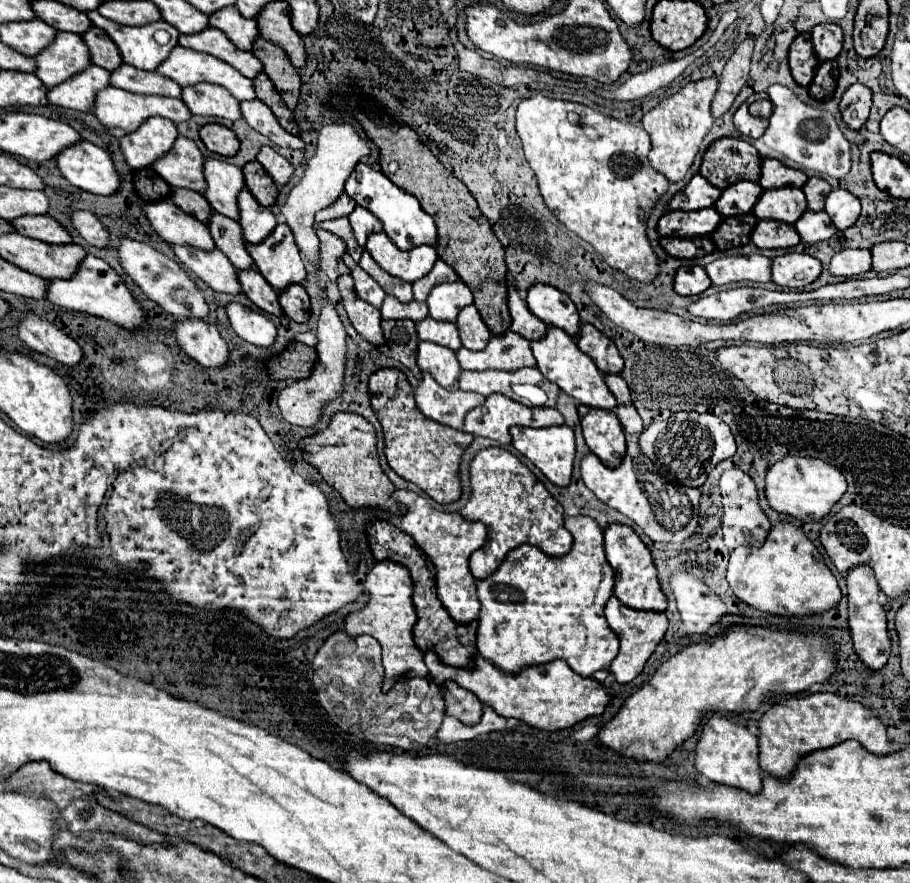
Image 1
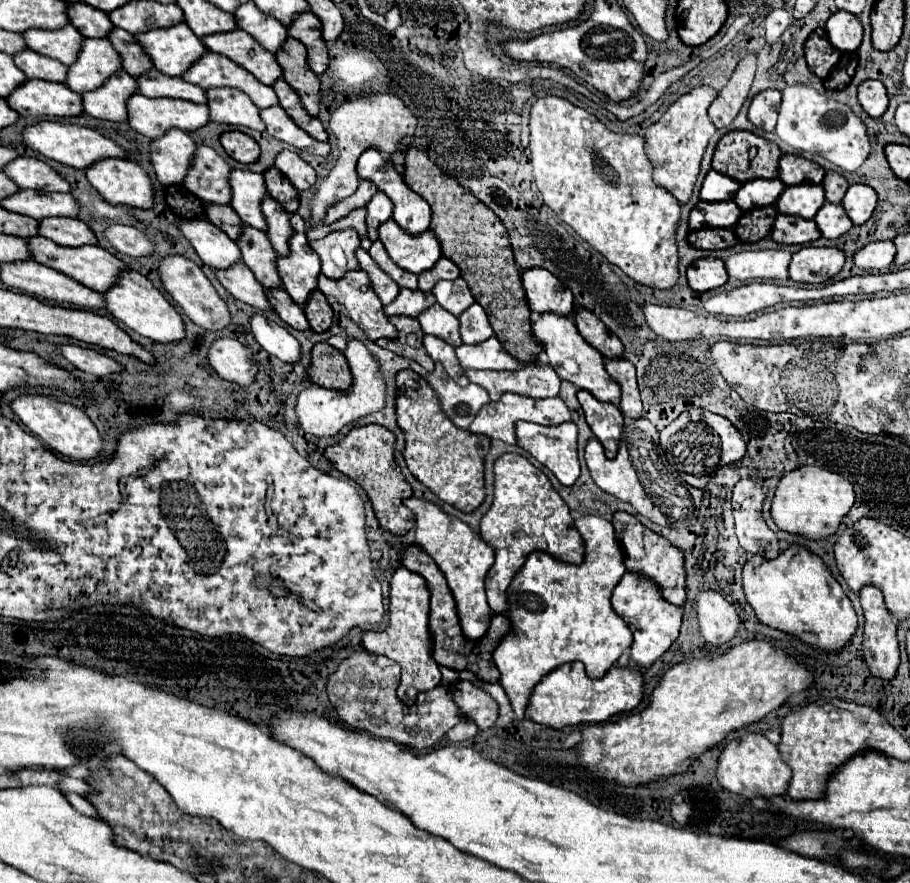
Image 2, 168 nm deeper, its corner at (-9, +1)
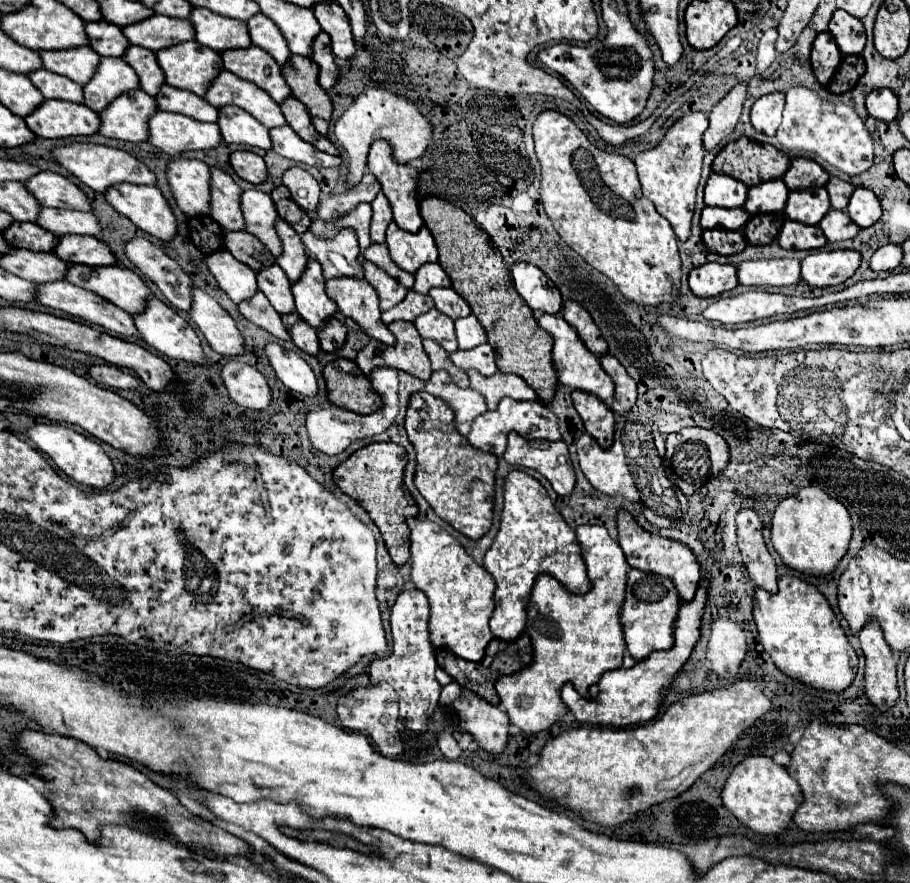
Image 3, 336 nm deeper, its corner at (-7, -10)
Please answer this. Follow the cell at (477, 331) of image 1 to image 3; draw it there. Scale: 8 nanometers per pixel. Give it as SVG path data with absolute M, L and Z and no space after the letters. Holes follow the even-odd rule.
M474 315L456 321L456 335L460 349L474 349L476 345L482 345L486 341L486 331Z

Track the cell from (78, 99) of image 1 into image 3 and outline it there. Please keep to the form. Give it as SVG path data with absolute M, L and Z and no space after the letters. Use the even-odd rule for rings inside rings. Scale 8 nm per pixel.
M142 89L124 93L100 113L100 133L130 143L148 141L148 119L156 111L156 99Z

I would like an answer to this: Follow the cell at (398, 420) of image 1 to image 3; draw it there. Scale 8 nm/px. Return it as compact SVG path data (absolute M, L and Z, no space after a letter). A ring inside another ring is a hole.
M422 391L410 397L406 431L418 455L418 475L414 483L434 513L462 535L478 541L492 525L494 477L498 457L484 453L456 431L454 411L438 397ZM434 481L434 483L432 483Z

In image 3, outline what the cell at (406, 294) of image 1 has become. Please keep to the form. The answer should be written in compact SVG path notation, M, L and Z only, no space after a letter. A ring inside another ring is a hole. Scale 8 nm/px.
M372 243L366 251L364 251L364 257L372 263L376 263L378 267L382 267L390 277L398 279L398 273L400 273L400 267L396 267L396 263L392 263L392 257L388 255L388 247L386 243Z

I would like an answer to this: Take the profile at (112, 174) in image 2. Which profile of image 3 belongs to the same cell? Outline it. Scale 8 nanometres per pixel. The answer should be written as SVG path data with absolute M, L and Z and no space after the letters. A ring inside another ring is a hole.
M120 183L110 187L104 197L144 233L150 233L160 241L174 239L178 223L158 187Z

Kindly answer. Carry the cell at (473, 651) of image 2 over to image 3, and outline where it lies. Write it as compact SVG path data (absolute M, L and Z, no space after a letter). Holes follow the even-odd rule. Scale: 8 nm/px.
M522 633L516 641L512 643L504 643L504 641L492 641L492 645L488 647L488 653L482 661L478 663L472 663L472 661L464 661L448 651L440 651L436 653L436 659L438 659L438 665L450 675L454 677L454 681L474 693L478 693L480 697L484 697L488 703L492 705L498 705L498 693L494 689L494 683L498 681L498 677L504 677L504 675L512 675L512 673L518 673L522 671L530 661L532 661L532 643L530 643L530 637L528 633ZM492 651L492 653L490 653Z

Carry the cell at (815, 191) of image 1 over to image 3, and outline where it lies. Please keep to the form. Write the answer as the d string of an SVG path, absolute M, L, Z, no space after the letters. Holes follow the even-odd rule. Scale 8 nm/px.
M830 177L830 181L826 183L826 191L830 195L832 207L838 209L838 211L846 211L848 201L850 201L850 195L854 191L854 185L848 183L848 181L842 181L838 177Z

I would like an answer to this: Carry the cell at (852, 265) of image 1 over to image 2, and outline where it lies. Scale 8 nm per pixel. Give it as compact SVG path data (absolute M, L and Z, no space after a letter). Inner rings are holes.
M870 242L854 254L854 264L864 270L886 270L892 266L894 254L892 242Z

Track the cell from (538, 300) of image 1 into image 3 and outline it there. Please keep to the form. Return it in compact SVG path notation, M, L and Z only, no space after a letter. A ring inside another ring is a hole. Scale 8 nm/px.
M514 263L510 275L520 297L534 311L538 309L542 313L558 313L562 309L558 287L532 263Z

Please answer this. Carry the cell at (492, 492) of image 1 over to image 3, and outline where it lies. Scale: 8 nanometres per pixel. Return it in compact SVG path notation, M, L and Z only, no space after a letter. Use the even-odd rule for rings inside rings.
M512 471L506 477L500 531L484 557L484 569L496 581L496 609L490 619L490 629L494 637L502 641L516 641L524 631L526 607L534 579L538 575L548 573L574 593L586 593L592 589L574 529L566 525L558 509L552 505L552 499L548 497L542 483L524 471Z

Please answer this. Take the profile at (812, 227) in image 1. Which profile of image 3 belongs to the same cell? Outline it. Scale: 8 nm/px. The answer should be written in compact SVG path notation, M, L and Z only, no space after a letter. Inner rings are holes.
M830 209L826 213L826 217L820 221L820 229L828 237L828 241L852 239L860 231L856 223L852 223L852 219L844 211L838 211L838 209Z

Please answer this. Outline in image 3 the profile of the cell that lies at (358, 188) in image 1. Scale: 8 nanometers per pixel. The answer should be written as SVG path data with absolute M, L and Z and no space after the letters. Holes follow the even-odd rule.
M378 139L372 143L370 147L370 155L368 155L368 171L376 175L376 179L382 185L384 195L388 197L392 211L394 211L394 221L398 223L400 229L406 229L410 233L416 233L424 223L422 223L422 215L420 215L420 205L416 199L416 191L418 191L418 175L420 169L412 167L412 165L402 165L398 161L394 161L392 157L392 147L388 141Z

